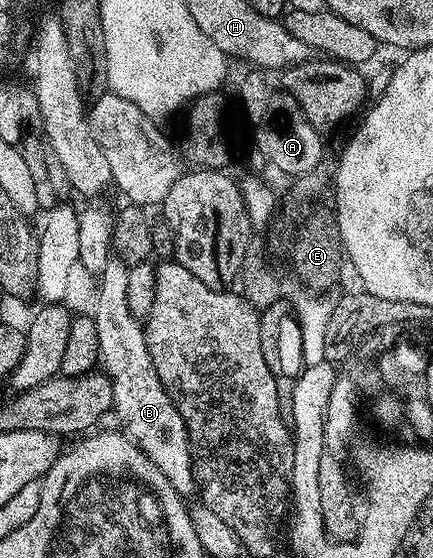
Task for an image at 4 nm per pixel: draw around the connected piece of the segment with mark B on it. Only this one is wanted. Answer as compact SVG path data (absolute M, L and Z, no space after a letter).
M115 256L109 257L105 270L98 275L100 291L96 294L94 317L98 328L99 365L112 382L112 410L121 422L123 433L151 462L158 464L173 488L182 496L195 495L198 487L192 474L192 446L188 443L186 424L182 412L178 412L174 400L170 400L158 380L158 372L154 372L154 360L150 360L150 348L146 348L141 319L132 315L128 303L127 279L128 266Z

